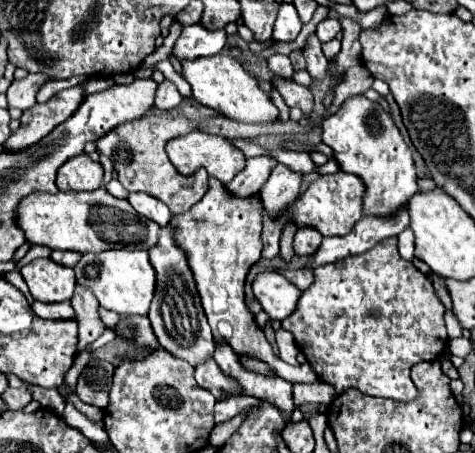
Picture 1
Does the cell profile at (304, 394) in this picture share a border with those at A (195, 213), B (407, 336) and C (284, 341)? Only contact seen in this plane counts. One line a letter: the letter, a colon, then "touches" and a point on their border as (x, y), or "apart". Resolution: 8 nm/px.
A: touches (305, 381)
B: touches (329, 384)
C: apart

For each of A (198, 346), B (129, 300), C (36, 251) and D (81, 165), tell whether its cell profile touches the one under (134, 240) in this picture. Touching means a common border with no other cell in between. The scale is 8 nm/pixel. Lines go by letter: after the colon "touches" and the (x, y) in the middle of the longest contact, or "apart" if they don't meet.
A: touches (157, 241)
B: touches (115, 248)
C: touches (43, 245)
D: touches (80, 190)

